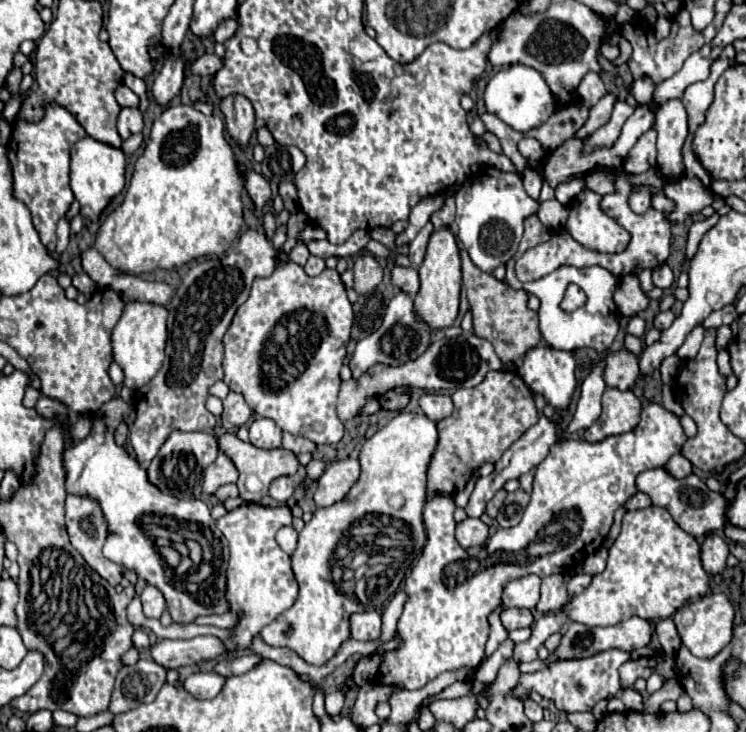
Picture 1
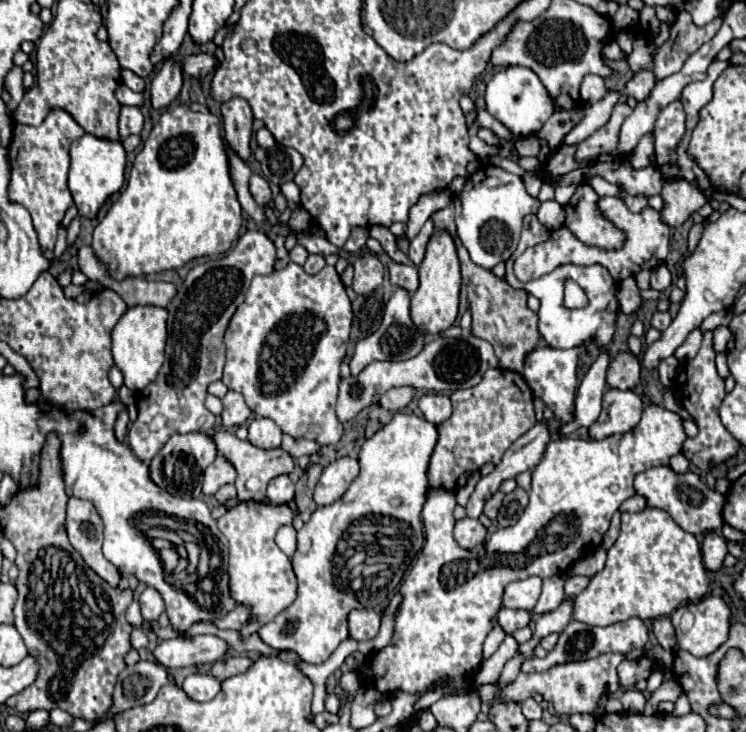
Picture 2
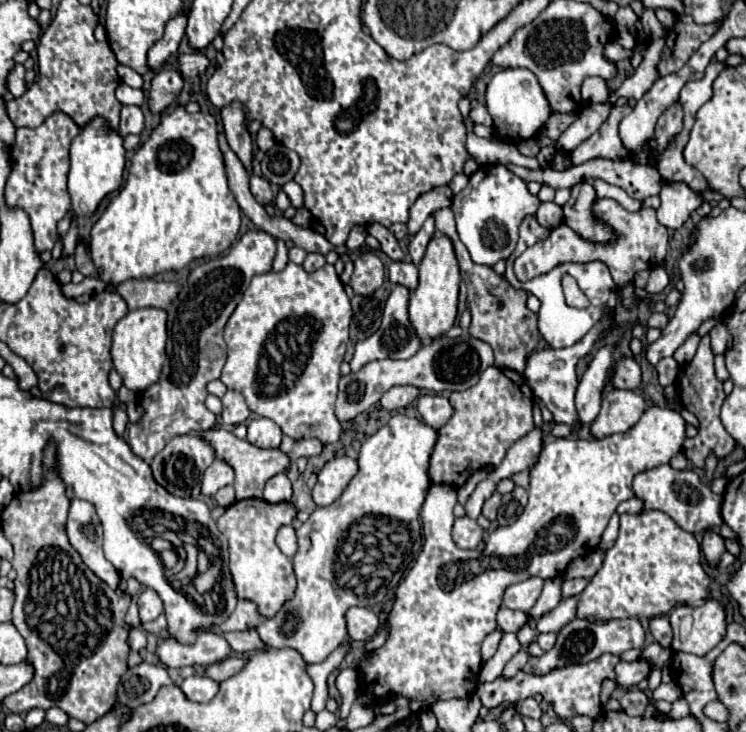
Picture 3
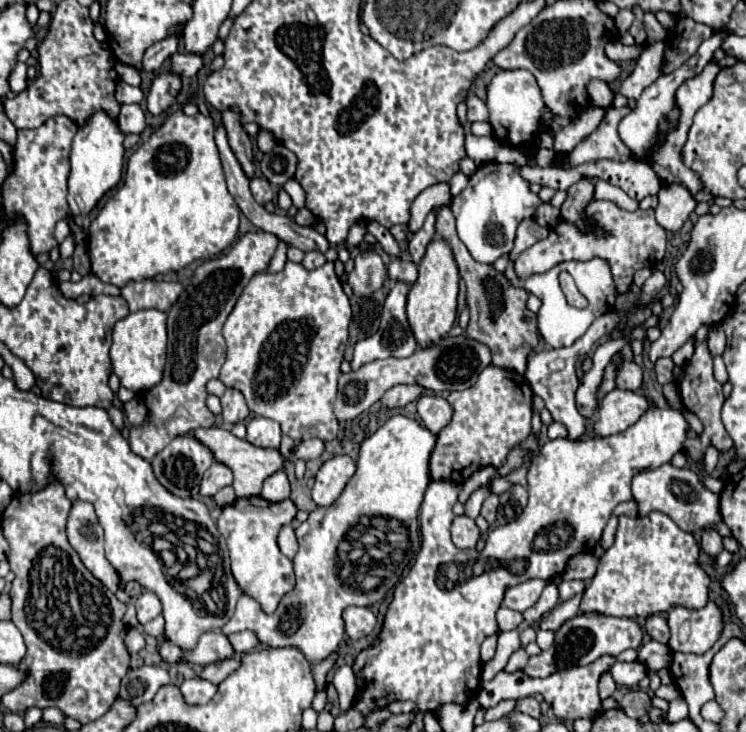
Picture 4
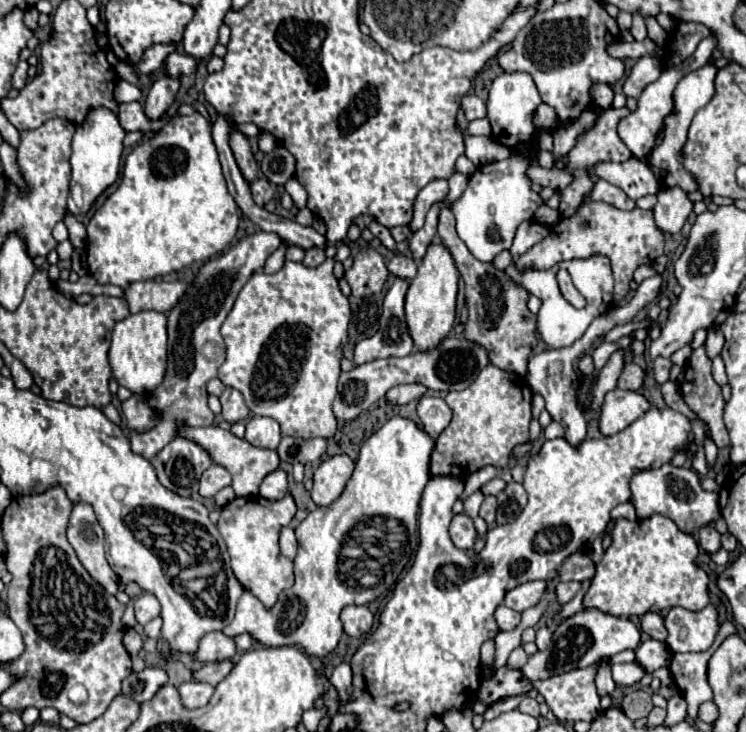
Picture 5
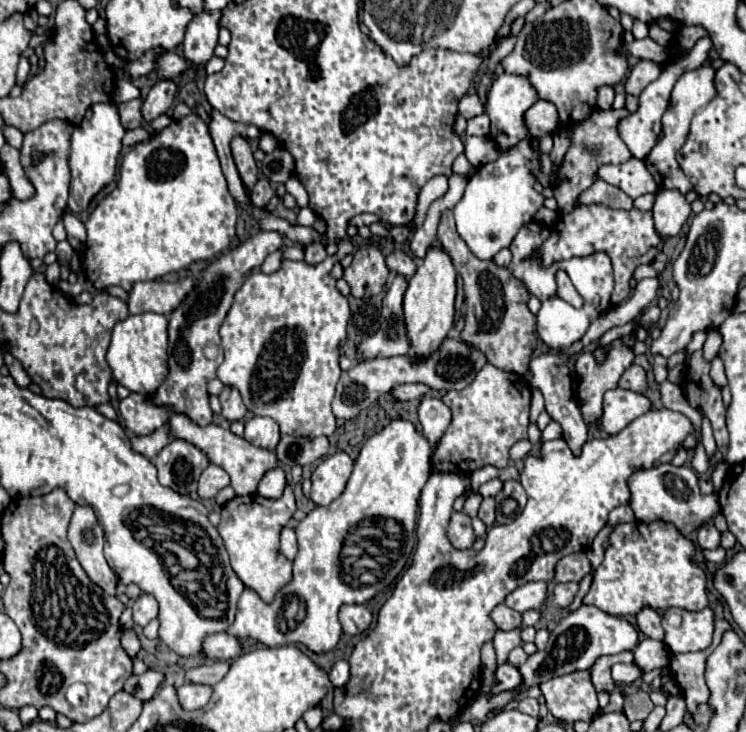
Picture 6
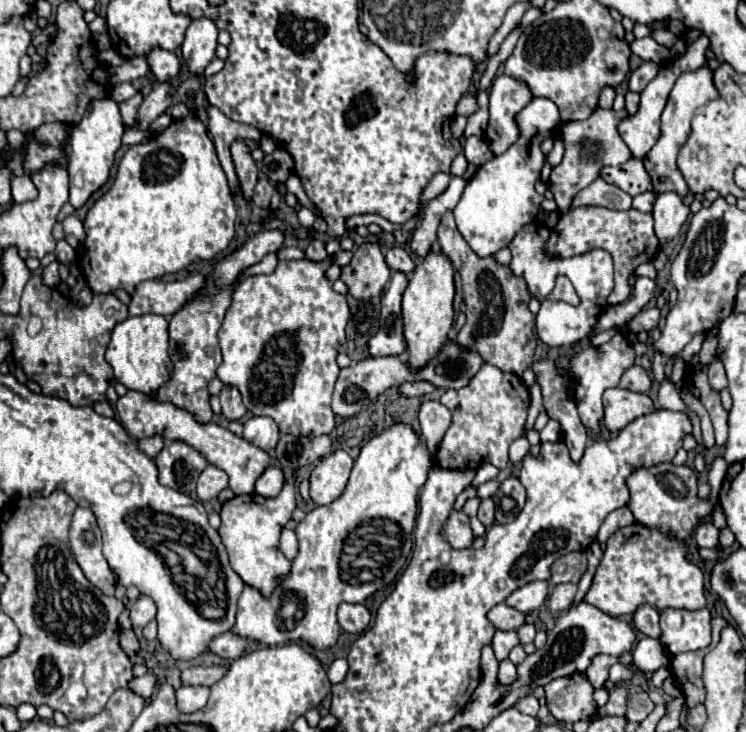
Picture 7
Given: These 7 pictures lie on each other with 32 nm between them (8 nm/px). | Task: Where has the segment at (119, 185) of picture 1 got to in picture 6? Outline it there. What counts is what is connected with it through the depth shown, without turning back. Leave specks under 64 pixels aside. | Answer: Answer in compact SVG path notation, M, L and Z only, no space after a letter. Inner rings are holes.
M94 104L92 108L88 108L82 124L78 124L74 128L72 134L72 150L70 150L70 170L72 170L72 178L80 180L84 186L84 194L80 204L76 204L72 200L72 196L68 198L68 208L70 212L78 214L84 212L90 204L90 200L104 188L108 186L114 178L116 178L116 168L118 168L118 156L122 150L122 138L124 138L124 128L120 124L118 118L118 110L114 104Z

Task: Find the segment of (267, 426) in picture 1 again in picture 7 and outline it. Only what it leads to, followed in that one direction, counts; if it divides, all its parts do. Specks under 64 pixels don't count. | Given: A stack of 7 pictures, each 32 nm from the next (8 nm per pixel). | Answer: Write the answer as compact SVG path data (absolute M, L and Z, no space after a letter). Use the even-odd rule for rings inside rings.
M252 416L248 422L244 422L242 436L254 446L272 454L278 444L278 424L266 416Z

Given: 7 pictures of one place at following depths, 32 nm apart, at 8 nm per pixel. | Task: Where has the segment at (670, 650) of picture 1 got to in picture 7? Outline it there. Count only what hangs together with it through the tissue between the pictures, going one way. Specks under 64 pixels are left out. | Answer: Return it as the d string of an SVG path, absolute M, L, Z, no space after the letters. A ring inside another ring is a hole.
M644 604L634 614L634 628L640 630L642 634L650 636L650 638L660 638L662 630L660 630L660 620L658 618L660 618L658 612L652 606Z

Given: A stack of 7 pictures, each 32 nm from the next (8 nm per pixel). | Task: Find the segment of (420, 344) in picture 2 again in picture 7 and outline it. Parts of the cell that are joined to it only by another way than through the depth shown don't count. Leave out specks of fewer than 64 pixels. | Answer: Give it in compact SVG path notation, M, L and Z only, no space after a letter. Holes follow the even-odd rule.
M394 272L390 286L382 298L380 330L366 342L366 356L398 356L404 354L404 324L402 324L402 294L408 286L408 278L402 272Z

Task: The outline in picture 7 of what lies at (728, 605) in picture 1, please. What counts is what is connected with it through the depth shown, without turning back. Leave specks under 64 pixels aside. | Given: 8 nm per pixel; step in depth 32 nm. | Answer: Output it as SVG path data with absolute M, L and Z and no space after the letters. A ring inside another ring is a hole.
M666 608L660 614L660 628L662 636L660 642L668 648L670 654L680 654L688 650L700 650L706 648L712 640L712 616L708 608L702 610L678 610L678 608ZM668 614L682 614L680 622L676 626L670 626Z

